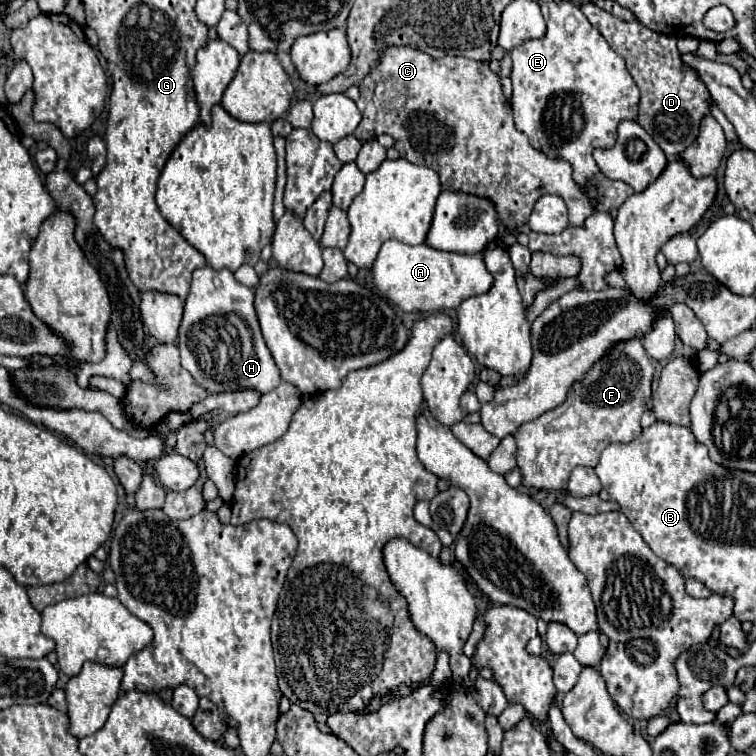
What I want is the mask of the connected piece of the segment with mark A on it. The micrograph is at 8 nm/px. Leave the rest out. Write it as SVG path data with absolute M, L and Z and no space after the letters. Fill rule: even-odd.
M389 239L383 243L377 259L371 265L375 287L403 311L431 311L439 313L455 309L463 297L485 293L491 287L491 273L483 265L483 255L459 255L437 251L429 245L405 245Z

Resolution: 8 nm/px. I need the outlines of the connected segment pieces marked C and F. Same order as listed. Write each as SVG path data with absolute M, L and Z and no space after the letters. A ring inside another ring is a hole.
M389 45L381 51L379 63L363 77L359 91L361 97L357 107L363 119L355 129L355 137L361 143L383 133L391 135L395 139L395 149L403 159L415 165L427 165L439 173L443 191L449 189L455 193L469 193L489 199L505 227L517 229L525 225L535 201L547 193L559 195L565 201L571 225L583 225L583 221L595 213L589 197L579 189L579 185L575 185L571 177L571 165L567 165L567 161L551 159L545 153L539 153L529 145L527 135L515 129L511 105L501 91L499 75L489 69L489 63L451 55L433 59L431 55L409 45Z
M639 337L613 345L611 351L601 357L583 375L581 381L575 381L571 385L567 393L567 415L563 401L553 411L543 413L535 421L517 427L515 457L521 471L521 483L535 489L565 491L569 475L575 467L595 467L601 451L609 443L627 443L639 437L639 419L647 409L647 401L651 397L653 373L653 363L645 353ZM565 417L569 417L569 421Z

